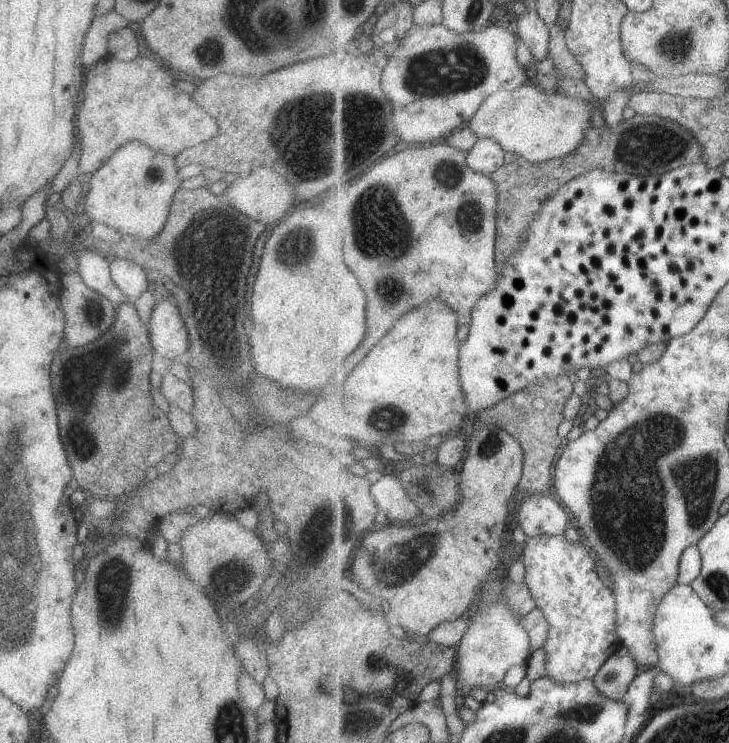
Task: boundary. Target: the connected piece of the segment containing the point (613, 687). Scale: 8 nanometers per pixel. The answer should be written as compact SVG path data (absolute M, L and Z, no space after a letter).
M622 646L596 674L596 687L609 698L622 701L631 682L641 672L641 666L631 656L630 650Z

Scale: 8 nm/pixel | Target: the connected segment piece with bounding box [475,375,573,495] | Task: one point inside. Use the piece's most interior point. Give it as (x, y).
(533, 415)

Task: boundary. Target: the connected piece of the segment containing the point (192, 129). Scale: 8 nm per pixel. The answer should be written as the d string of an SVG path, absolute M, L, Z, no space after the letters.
M153 54L137 55L128 61L107 56L85 70L81 86L85 94L77 112L79 122L75 126L83 152L78 155L78 176L99 170L115 148L127 140L139 140L155 152L175 156L217 134L213 118L195 106L187 94L171 86L173 74L169 73Z

